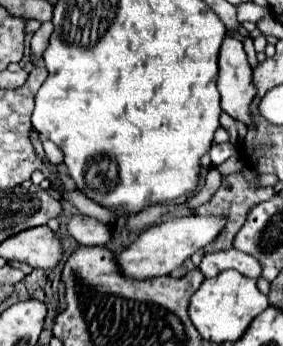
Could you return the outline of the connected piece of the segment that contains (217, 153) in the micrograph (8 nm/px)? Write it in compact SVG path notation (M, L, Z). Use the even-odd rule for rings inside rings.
M225 142L225 144L213 144L213 148L209 150L209 156L211 156L213 166L219 166L219 164L223 164L227 158L235 156L237 152L239 152L237 146L233 146L231 142Z

